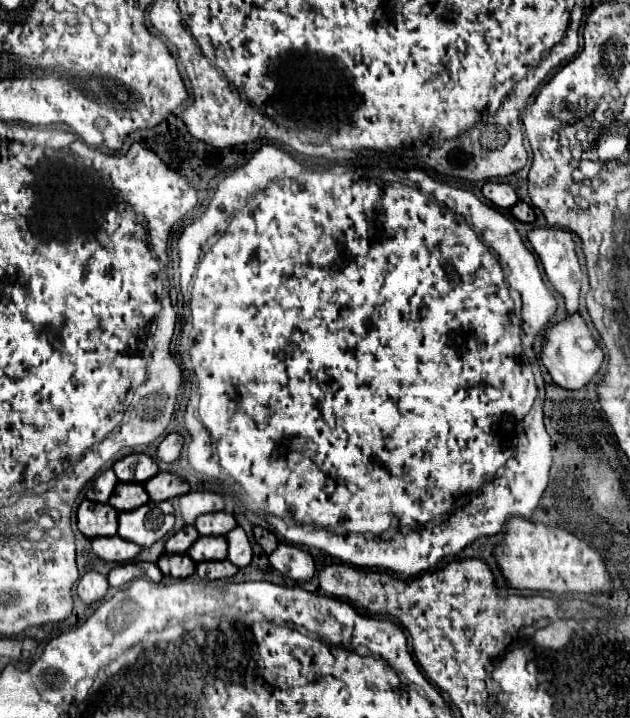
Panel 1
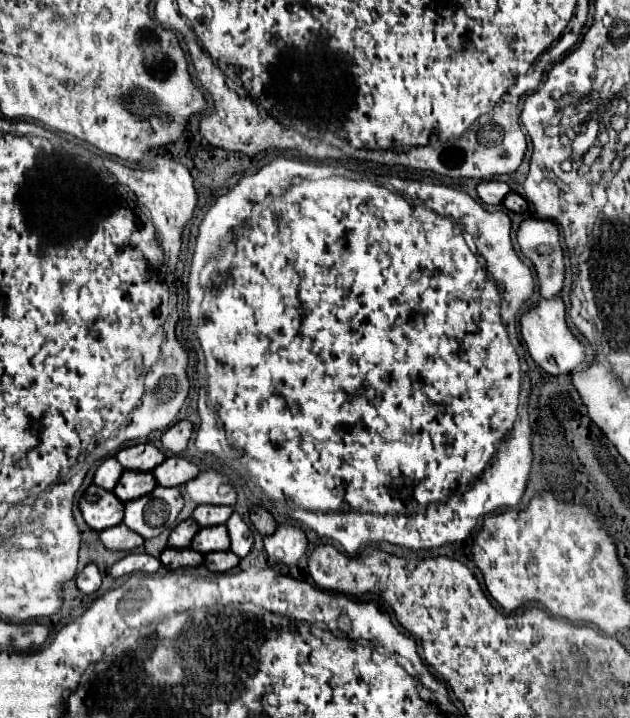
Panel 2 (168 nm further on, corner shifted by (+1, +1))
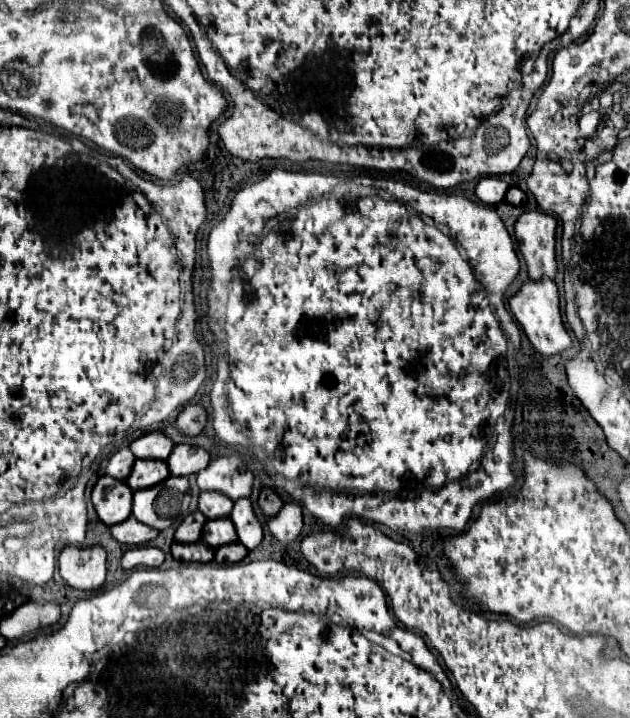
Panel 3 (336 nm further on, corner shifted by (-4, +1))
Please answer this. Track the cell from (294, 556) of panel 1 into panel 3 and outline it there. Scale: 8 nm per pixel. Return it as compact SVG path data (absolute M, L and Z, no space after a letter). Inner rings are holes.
M285 503L281 507L281 513L275 515L275 519L269 519L269 529L281 543L295 541L301 533L301 527L303 527L301 507L295 503Z

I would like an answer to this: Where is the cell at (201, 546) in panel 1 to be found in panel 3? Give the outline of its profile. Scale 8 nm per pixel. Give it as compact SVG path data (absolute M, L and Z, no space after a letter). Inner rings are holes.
M223 517L223 519L207 521L205 527L203 527L201 541L207 543L209 547L213 547L213 549L217 549L221 545L227 545L227 543L235 543L237 535L235 535L235 527L233 527L231 519Z

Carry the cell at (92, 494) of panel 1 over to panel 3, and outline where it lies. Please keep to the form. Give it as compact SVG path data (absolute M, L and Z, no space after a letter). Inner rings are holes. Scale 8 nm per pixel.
M123 447L121 451L117 451L117 453L111 457L111 461L109 461L109 465L107 465L107 475L125 481L127 475L131 473L133 463L135 463L135 457L133 457L131 449L129 449L129 447Z

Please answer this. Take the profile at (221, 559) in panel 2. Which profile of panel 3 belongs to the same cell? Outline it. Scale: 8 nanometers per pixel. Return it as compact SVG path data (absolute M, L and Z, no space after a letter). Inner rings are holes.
M229 543L223 547L215 549L215 561L219 565L229 565L229 563L239 563L243 561L247 555L247 547L243 547L241 543Z

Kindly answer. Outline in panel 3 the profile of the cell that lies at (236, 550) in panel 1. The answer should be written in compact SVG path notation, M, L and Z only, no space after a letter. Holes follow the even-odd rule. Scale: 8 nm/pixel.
M237 499L235 501L235 507L231 511L231 521L235 523L239 543L243 543L249 551L261 543L263 527L261 527L249 499Z

